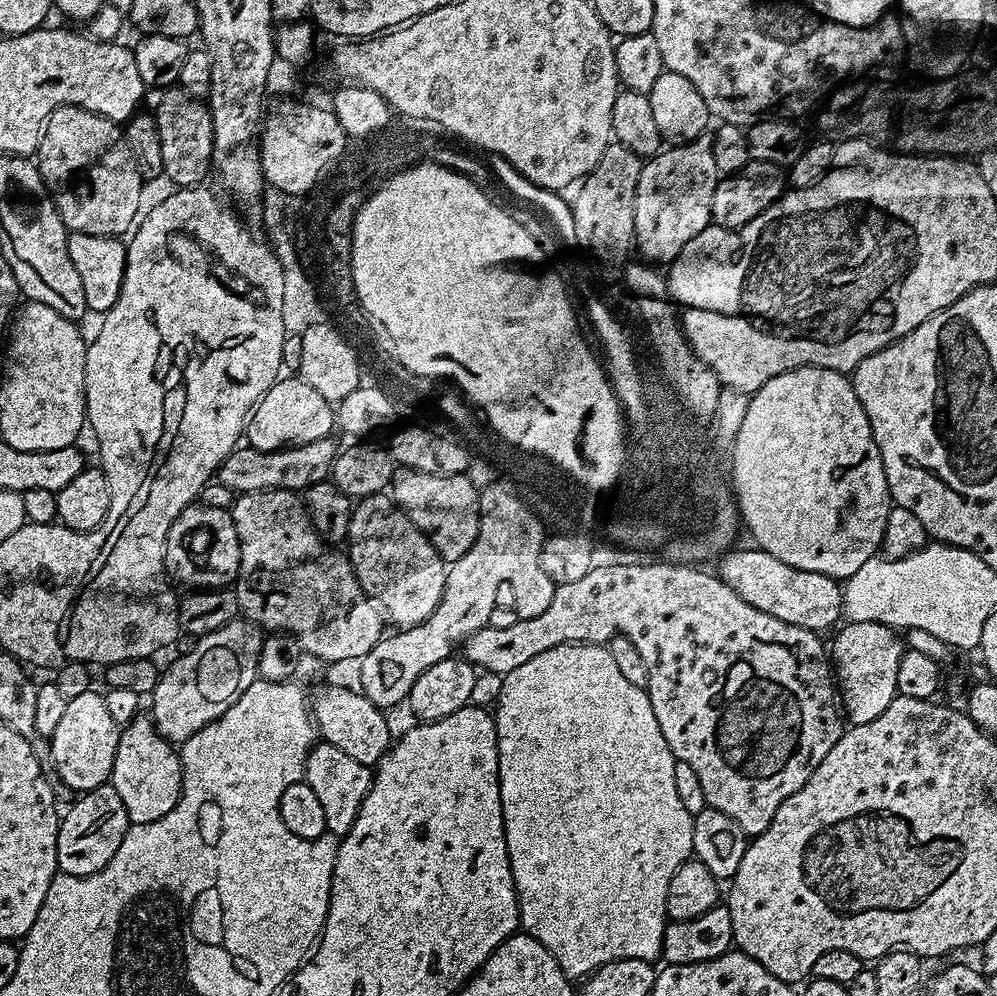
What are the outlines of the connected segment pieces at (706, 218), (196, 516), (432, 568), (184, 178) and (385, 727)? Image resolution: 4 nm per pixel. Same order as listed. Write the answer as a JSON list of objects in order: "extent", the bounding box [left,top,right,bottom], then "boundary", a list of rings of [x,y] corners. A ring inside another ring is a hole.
[{"extent":[634,135,718,266],"boundary":[[[711,135],[699,136],[697,140],[689,140],[686,144],[665,147],[655,156],[644,160],[644,169],[638,178],[638,190],[634,198],[634,248],[641,252],[645,261],[656,266],[668,266],[676,256],[702,230],[712,223],[712,203],[718,173],[714,166]]]},{"extent":[164,502,240,590],"boundary":[[[199,502],[184,508],[170,526],[170,534],[166,538],[164,571],[177,585],[185,584],[188,590],[235,585],[240,574],[240,543],[231,511]]]},{"extent":[346,495,448,629],"boundary":[[[391,495],[365,496],[353,507],[346,555],[362,590],[401,629],[426,622],[442,602],[448,574],[446,561]]]},{"extent":[154,90,212,188],"boundary":[[[168,90],[163,93],[160,105],[154,108],[158,122],[158,138],[162,138],[162,162],[164,176],[172,179],[173,185],[191,188],[210,172],[212,162],[212,114],[207,103],[188,96],[183,90]]]},{"extent":[310,684,394,766],"boundary":[[[320,684],[313,692],[310,692],[310,711],[312,719],[316,725],[319,739],[330,746],[338,746],[345,754],[350,754],[350,758],[362,762],[369,766],[379,764],[380,760],[387,754],[389,748],[394,743],[392,728],[388,725],[385,709],[374,706],[370,698],[366,698],[363,692],[355,687],[343,688],[340,684]]]}]

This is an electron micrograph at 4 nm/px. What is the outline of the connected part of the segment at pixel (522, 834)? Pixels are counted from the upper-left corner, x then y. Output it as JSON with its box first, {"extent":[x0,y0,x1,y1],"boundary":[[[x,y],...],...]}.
{"extent":[494,644,694,978],"boundary":[[[559,644],[538,658],[530,658],[518,670],[510,670],[503,676],[501,694],[494,705],[496,737],[498,738],[498,774],[502,818],[506,830],[506,846],[510,854],[510,870],[516,883],[516,901],[520,903],[520,928],[533,936],[562,966],[569,978],[587,978],[601,968],[622,958],[642,958],[655,961],[662,950],[664,927],[670,922],[666,910],[666,894],[670,890],[670,878],[674,870],[692,856],[694,813],[686,810],[678,799],[674,786],[674,766],[677,759],[672,755],[666,738],[662,738],[662,726],[658,726],[658,708],[650,702],[645,689],[626,682],[618,670],[607,647],[598,644]]]}

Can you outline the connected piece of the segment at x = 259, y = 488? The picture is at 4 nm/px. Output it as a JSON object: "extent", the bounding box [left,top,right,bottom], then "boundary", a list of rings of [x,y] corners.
{"extent":[214,436,338,494],"boundary":[[[327,436],[318,442],[306,442],[302,446],[278,450],[258,450],[247,446],[237,446],[217,470],[214,477],[215,483],[226,486],[237,494],[265,492],[275,488],[297,494],[303,493],[305,488],[331,477],[332,463],[336,461],[338,455],[338,447],[336,448],[334,441],[332,436]]]}

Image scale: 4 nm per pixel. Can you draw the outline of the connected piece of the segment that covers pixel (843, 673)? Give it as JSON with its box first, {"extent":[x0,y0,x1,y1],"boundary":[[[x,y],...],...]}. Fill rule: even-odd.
{"extent":[830,622,906,725],"boundary":[[[848,622],[836,634],[832,644],[830,640],[830,660],[834,665],[834,679],[838,685],[843,715],[849,725],[874,722],[874,718],[878,718],[878,714],[882,714],[882,710],[886,710],[886,706],[890,706],[890,702],[898,695],[898,662],[902,662],[906,651],[905,641],[897,629],[878,622]]]}

